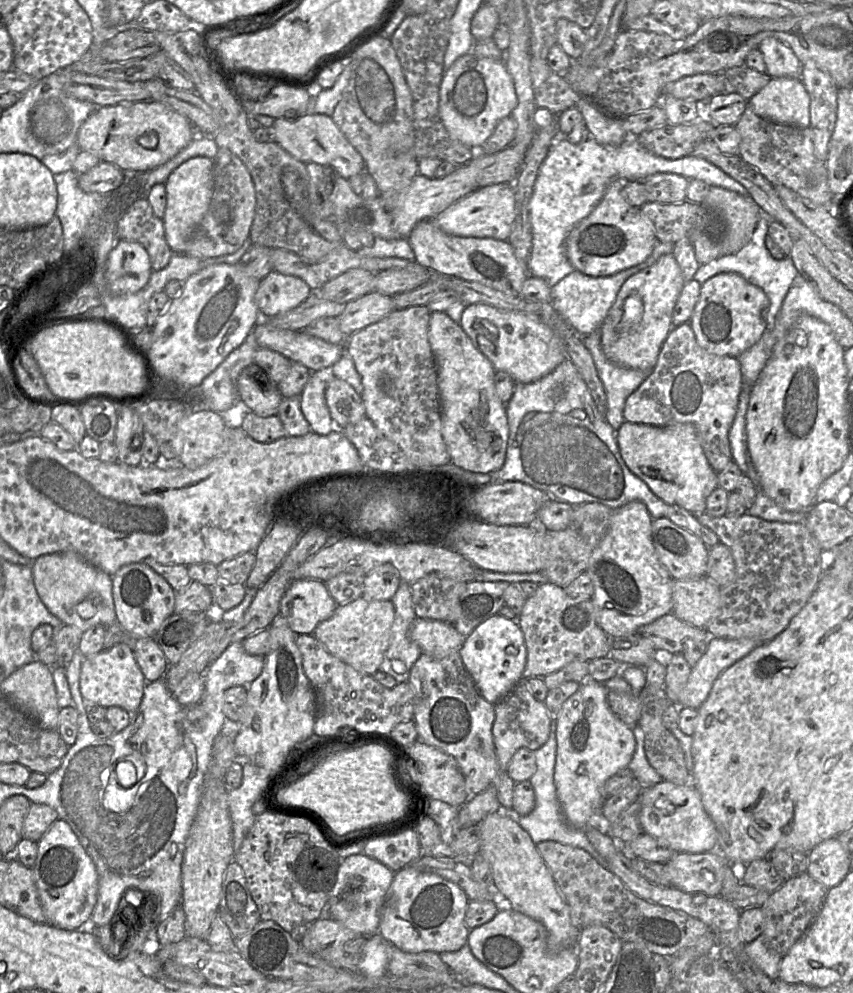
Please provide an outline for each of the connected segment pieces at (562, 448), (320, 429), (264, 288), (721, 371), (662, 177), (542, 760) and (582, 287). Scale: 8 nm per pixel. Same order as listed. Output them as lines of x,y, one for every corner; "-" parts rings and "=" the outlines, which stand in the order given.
567,358
561,364
559,364
553,371
544,377
530,383
515,383
513,394
505,405
507,422
509,426
509,437
508,445
506,450
505,463
500,470
491,473
494,474
494,481
497,482
512,482
517,481
524,484
528,484
534,488
542,490
549,494
551,498
555,498
558,501
568,503
570,505
581,505
585,503
601,503
611,509
615,510
629,502
641,501
646,504
648,511
652,519
665,517
666,503
657,497
647,486
647,484
637,477
630,469
626,466
623,461
619,447
616,441
616,431
607,422
605,416
600,414
596,408
592,395
579,374
574,364
=
314,371
299,395
301,411
311,431
319,435
327,435
336,427
325,400
326,386
327,373
=
272,271
260,280
254,300
261,318
271,318
297,307
312,292
302,279
=
689,323
673,327
663,342
657,363
642,384
626,399
625,421
651,426
692,424
705,456
716,473
732,460
729,429
738,408
743,387
737,357
719,356
703,349
=
656,173
643,180
648,202
680,203
686,200
689,179
675,173
=
551,721
550,735
547,742
538,750
534,751
536,759
536,772
529,779
535,792
536,804
534,810
526,815
520,816
512,810
504,810
525,830
537,845
543,841
555,841
561,844
578,847
589,853
595,861
602,867
608,869
607,861
598,853
598,851
589,842
585,834
585,829
579,829
572,826
565,818
557,796
554,782
554,772
557,754
556,739
557,721
=
657,242
650,256
642,263
609,276
588,276
577,270
551,287
549,303
554,310
581,336
586,336
600,326
612,307
624,282
632,275
653,265
661,256
672,253
673,243

